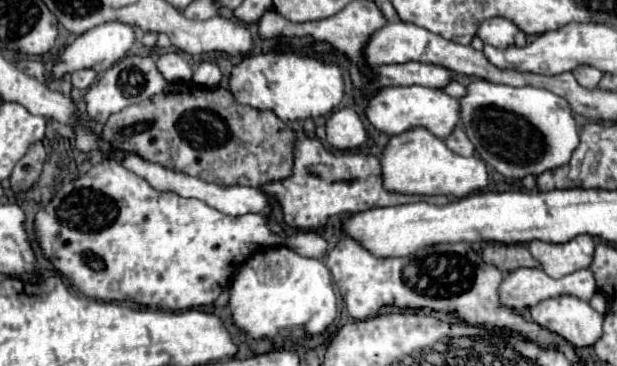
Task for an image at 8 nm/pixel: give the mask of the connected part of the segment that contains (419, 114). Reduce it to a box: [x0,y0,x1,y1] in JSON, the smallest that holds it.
[363,85,459,139]

